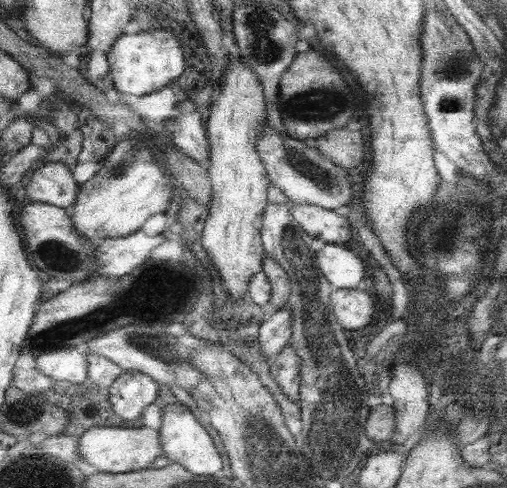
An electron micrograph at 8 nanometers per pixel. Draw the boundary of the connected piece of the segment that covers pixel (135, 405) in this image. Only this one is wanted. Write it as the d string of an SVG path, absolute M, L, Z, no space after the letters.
M126 371L108 387L107 401L112 413L122 421L134 421L157 397L158 385L150 378Z

